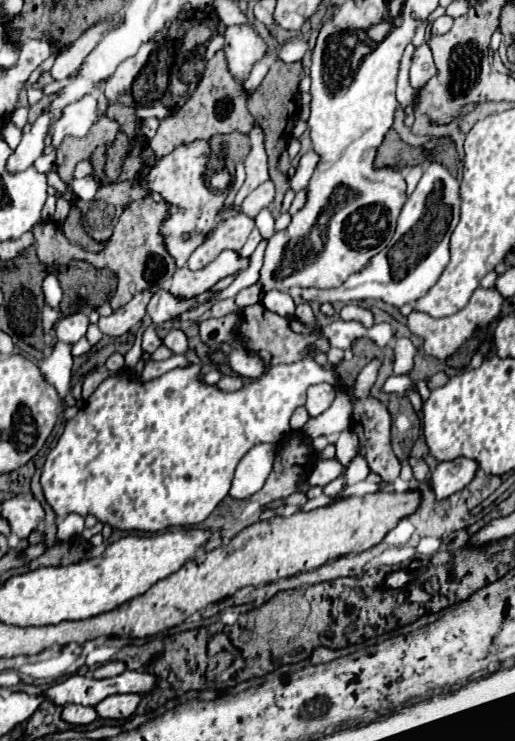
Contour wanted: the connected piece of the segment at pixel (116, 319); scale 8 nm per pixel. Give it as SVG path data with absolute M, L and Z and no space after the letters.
M156 288L152 290L144 290L140 294L136 294L126 306L122 306L120 310L112 312L110 316L104 316L98 320L98 328L102 330L102 334L106 336L122 336L126 334L132 326L136 326L138 322L142 322L144 314L146 314L146 304L150 300L150 296L156 292Z

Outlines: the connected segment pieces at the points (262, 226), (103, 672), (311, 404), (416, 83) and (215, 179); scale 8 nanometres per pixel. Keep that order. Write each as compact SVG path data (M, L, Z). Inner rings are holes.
M262 208L256 216L256 228L262 232L264 238L270 238L274 234L274 216L268 208Z
M108 662L108 664L102 664L94 670L94 678L114 678L118 674L122 674L126 670L126 664L124 662Z
M322 382L322 384L314 384L308 388L308 400L304 406L310 416L318 416L330 408L332 400L334 400L334 388Z
M428 42L420 44L416 50L414 50L414 56L412 56L412 66L410 66L410 86L414 90L420 90L422 86L426 86L426 82L430 78L434 78L438 72L436 72L436 64L434 64L434 56L432 56L432 50L428 46Z
M218 170L218 172L212 174L210 184L212 184L214 188L218 188L218 190L224 190L224 188L230 186L230 174L228 174L226 170Z

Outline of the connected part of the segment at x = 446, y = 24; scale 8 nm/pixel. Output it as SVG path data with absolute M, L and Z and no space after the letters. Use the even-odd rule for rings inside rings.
M440 16L438 20L434 20L434 24L432 24L432 36L436 36L436 34L446 34L450 28L452 28L452 18L450 16Z

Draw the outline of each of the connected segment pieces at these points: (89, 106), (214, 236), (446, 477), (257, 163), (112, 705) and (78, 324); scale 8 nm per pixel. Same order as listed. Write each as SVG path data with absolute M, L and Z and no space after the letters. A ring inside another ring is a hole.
M86 94L84 98L68 104L56 126L54 126L54 138L52 138L52 148L58 148L64 136L86 136L90 126L96 122L96 98L94 94Z
M244 212L224 218L218 226L214 226L206 234L206 240L192 252L192 256L188 258L188 268L190 270L204 268L220 254L220 250L226 248L240 250L252 228L254 228L254 218L246 216Z
M456 458L440 462L430 478L430 484L436 492L436 498L448 498L454 492L468 486L478 472L478 462L472 458Z
M254 126L250 132L250 140L252 140L252 150L246 158L246 182L242 184L242 188L236 194L234 204L240 206L242 200L262 182L268 180L268 162L266 162L266 152L264 152L264 134L260 126Z
M114 694L114 696L108 696L102 702L98 702L96 712L102 718L120 720L120 718L132 716L138 704L140 704L140 694Z
M84 312L68 314L56 324L56 336L60 342L66 342L66 344L78 342L86 334L88 324L90 322L88 322L88 316Z

